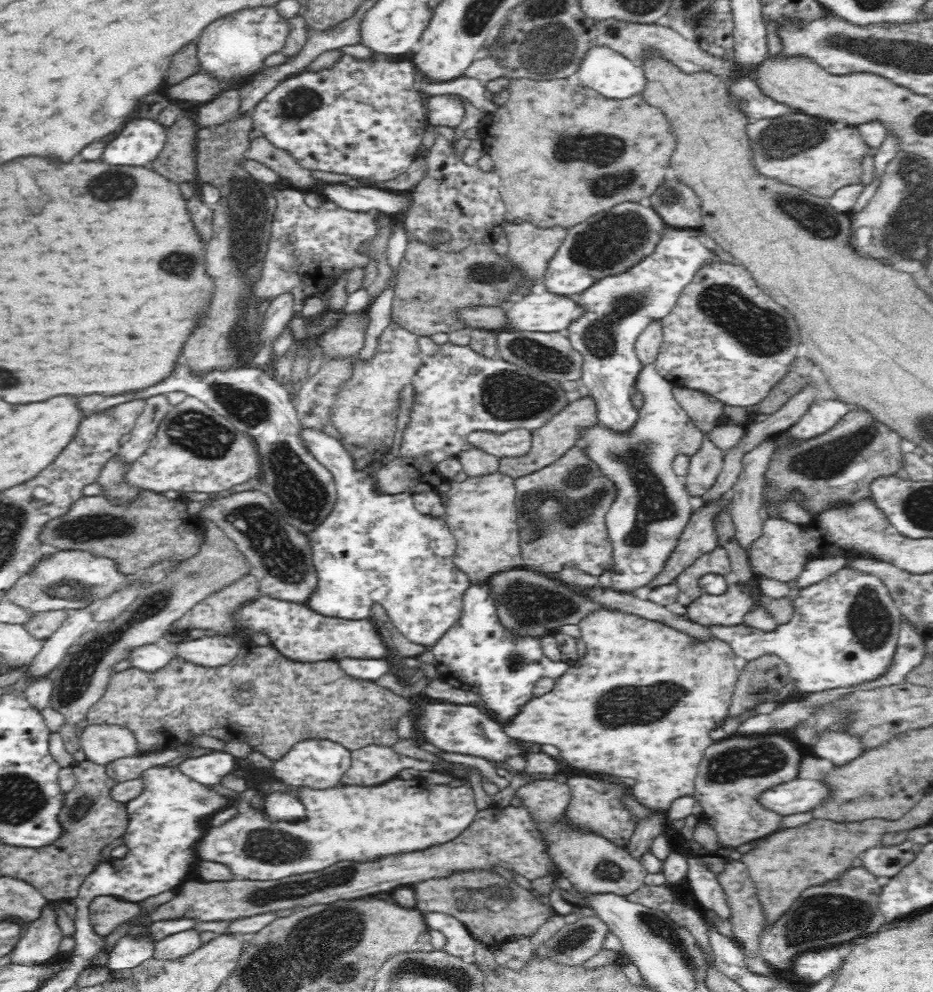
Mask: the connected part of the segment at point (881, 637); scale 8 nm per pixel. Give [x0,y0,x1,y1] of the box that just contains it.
[706,566,903,694]

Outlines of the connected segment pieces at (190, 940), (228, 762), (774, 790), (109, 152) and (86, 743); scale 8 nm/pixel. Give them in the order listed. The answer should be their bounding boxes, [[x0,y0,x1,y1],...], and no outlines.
[[155,928,203,960],[178,751,239,785],[756,778,826,816],[100,120,166,166],[79,724,140,765]]

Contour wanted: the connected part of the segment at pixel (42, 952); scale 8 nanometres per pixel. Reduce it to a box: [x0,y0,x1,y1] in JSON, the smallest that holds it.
[10,900,63,965]

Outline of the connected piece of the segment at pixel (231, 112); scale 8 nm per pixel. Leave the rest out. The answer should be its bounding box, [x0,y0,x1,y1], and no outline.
[196,87,238,128]

